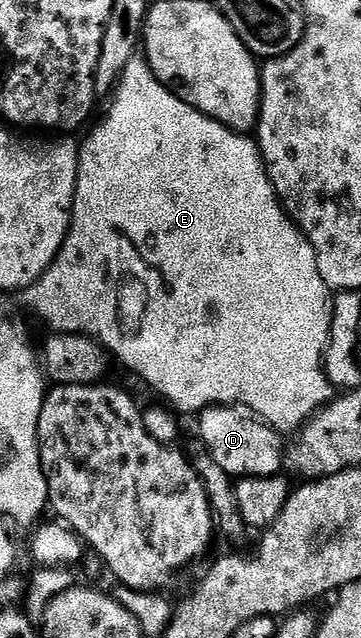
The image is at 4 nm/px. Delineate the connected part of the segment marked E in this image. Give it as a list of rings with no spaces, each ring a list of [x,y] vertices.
[[[143,55],[134,57],[129,63],[129,67],[125,67],[125,71],[115,87],[115,92],[109,98],[109,104],[111,106],[108,107],[107,114],[103,117],[103,122],[87,138],[82,138],[79,150],[79,178],[75,188],[75,206],[71,209],[71,229],[67,232],[65,243],[61,247],[61,251],[56,255],[53,264],[40,275],[38,281],[32,283],[25,290],[28,307],[37,316],[43,317],[44,323],[49,327],[48,330],[56,333],[82,333],[84,337],[95,338],[118,364],[120,361],[129,372],[136,373],[153,392],[160,393],[164,397],[164,399],[162,398],[164,402],[171,401],[167,402],[170,408],[178,411],[180,414],[194,413],[194,415],[199,415],[203,410],[211,406],[240,404],[251,408],[255,412],[256,417],[278,430],[280,434],[294,434],[302,429],[324,405],[331,404],[333,400],[333,386],[323,369],[323,358],[327,352],[327,342],[331,336],[331,324],[333,323],[333,290],[325,283],[325,279],[321,279],[321,271],[317,271],[317,255],[307,241],[307,236],[300,231],[298,224],[291,220],[283,204],[280,203],[279,196],[275,194],[275,188],[271,185],[263,154],[259,152],[258,144],[250,136],[236,133],[234,129],[225,127],[219,121],[212,119],[212,117],[206,117],[201,111],[197,111],[189,103],[181,100],[174,91],[166,89],[153,75],[153,71],[147,65],[146,56]]]

